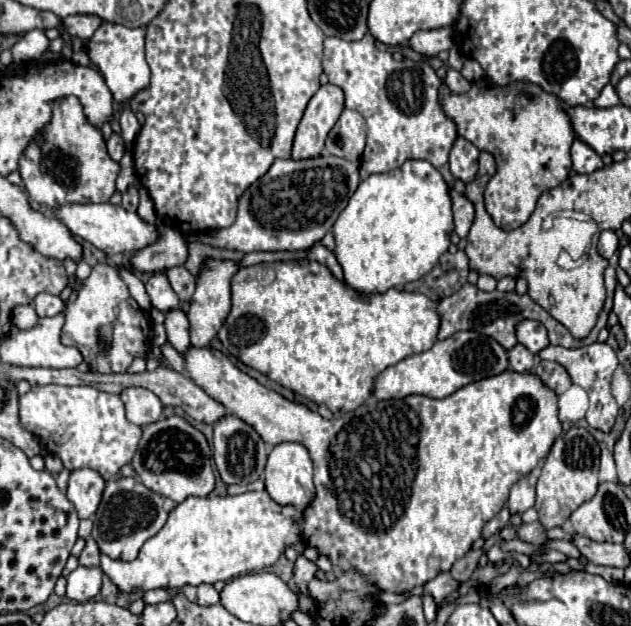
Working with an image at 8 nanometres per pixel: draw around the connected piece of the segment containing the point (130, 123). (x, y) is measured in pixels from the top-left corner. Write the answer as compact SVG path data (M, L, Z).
M128 105L122 109L122 115L120 115L120 127L122 127L124 143L126 143L126 147L130 149L134 137L140 132L140 123L138 119L136 119L136 115L130 111Z

